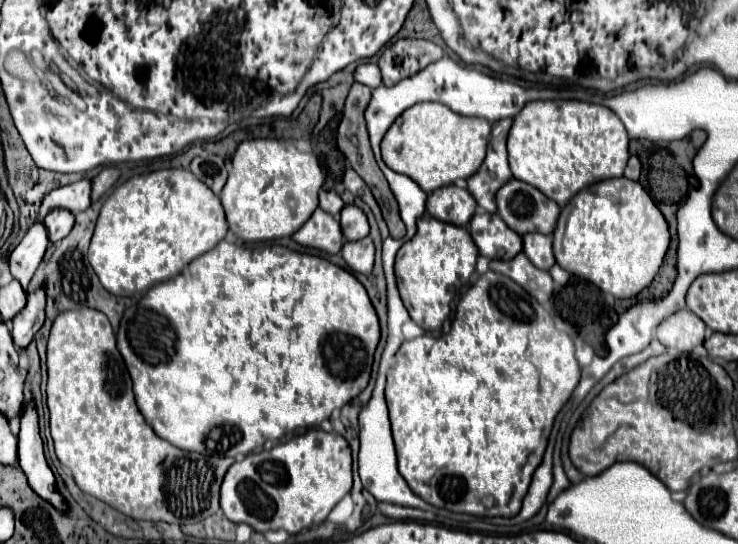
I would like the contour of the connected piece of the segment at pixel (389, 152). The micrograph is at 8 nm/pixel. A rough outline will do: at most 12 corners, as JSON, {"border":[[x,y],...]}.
{"border":[[416,104],[382,160],[430,194],[480,168],[490,122]]}

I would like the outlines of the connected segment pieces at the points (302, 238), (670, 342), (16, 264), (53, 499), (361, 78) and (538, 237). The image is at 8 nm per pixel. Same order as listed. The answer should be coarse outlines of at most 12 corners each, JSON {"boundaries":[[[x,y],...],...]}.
{"boundaries":[[[316,208],[292,240],[338,254],[342,230],[336,218]],[[682,308],[656,326],[666,348],[690,352],[704,342],[706,326]],[[42,222],[10,254],[12,276],[24,290],[50,240]],[[34,406],[24,408],[18,460],[30,488],[56,510],[68,506],[44,458]],[[376,62],[360,64],[354,80],[376,88],[382,84]],[[524,234],[524,254],[542,270],[556,260],[552,236]]]}

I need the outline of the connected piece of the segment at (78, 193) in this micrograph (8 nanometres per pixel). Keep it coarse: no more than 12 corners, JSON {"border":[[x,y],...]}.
{"border":[[92,180],[52,190],[42,202],[40,216],[52,208],[74,214],[92,206]]}

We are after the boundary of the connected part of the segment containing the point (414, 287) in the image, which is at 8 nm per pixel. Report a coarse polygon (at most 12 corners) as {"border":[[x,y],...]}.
{"border":[[426,212],[394,262],[402,302],[436,330],[474,272],[466,228]]}

